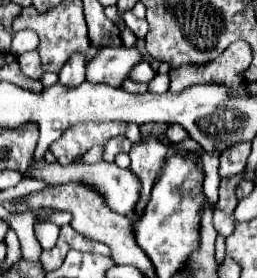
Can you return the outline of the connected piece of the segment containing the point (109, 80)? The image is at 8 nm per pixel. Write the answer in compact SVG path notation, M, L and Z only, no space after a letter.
M104 47L86 65L86 79L120 87L130 69L140 63L140 51L134 47Z

